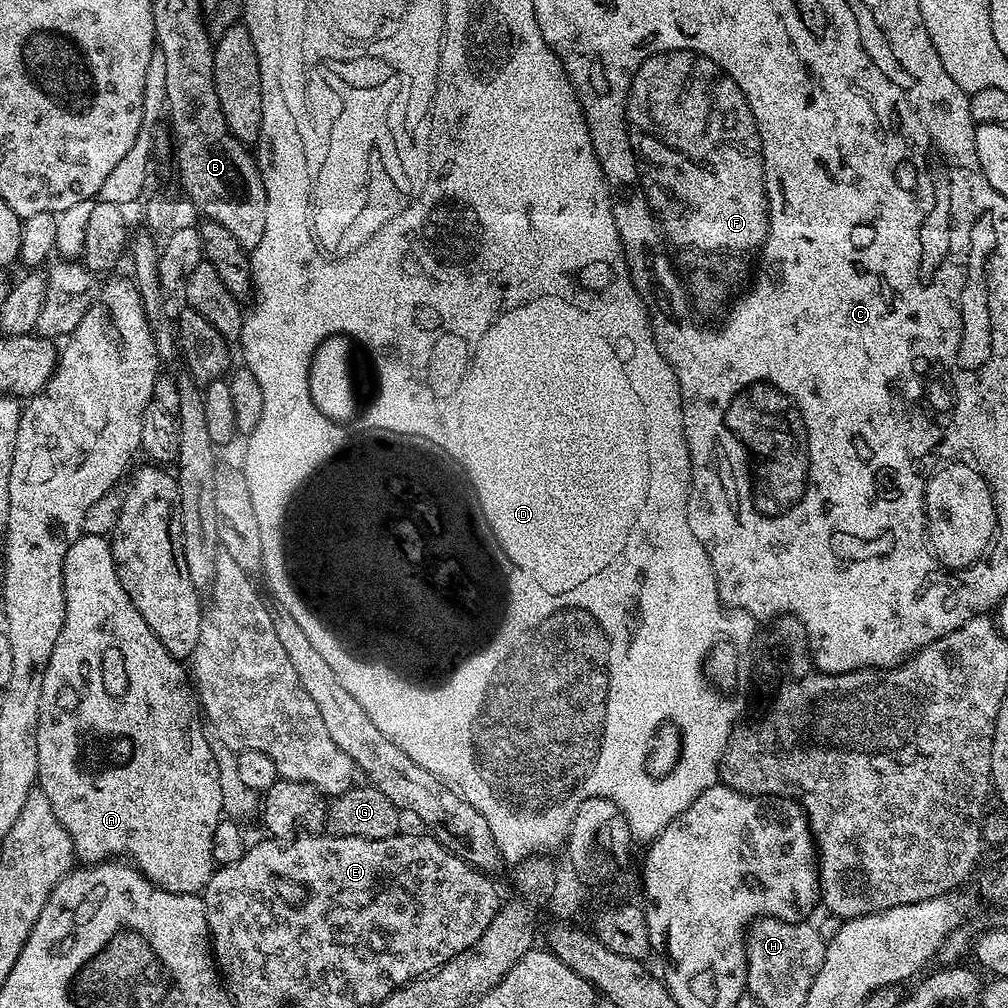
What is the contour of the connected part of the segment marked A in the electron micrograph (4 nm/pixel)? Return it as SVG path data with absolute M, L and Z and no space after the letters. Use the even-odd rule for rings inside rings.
M81 534L66 550L66 558L62 566L62 582L66 598L66 620L62 622L62 634L58 634L58 642L54 642L54 654L50 654L50 662L46 666L46 678L42 678L42 702L38 706L38 788L50 798L50 806L54 806L54 814L58 814L58 822L70 834L72 845L76 851L75 859L85 865L103 864L113 858L127 858L141 874L156 887L167 892L190 894L203 893L204 887L210 882L214 871L212 858L212 839L214 826L225 815L222 802L222 789L219 786L219 768L206 744L202 734L202 712L198 707L198 697L190 683L189 673L185 665L158 642L154 630L146 626L146 618L138 614L138 606L130 602L130 594L122 590L122 582L118 582L116 563L112 557L111 543L103 536Z

